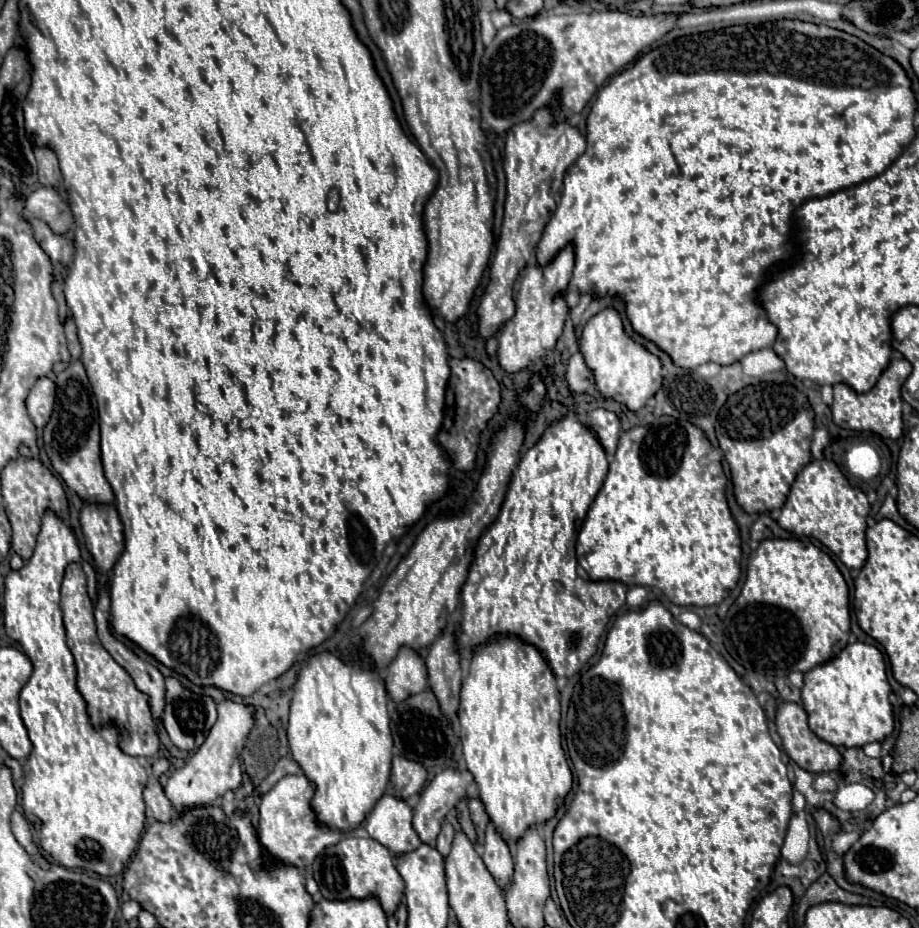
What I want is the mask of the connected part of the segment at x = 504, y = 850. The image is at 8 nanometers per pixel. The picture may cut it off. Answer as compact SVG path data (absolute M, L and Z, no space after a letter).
M489 823L487 825L487 837L485 837L485 845L481 851L481 859L485 863L485 867L489 869L489 873L493 875L495 883L501 889L507 889L507 883L511 883L511 849L509 845L495 833L495 827Z

